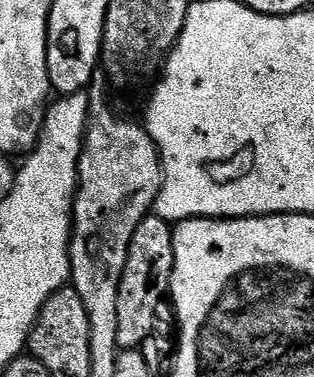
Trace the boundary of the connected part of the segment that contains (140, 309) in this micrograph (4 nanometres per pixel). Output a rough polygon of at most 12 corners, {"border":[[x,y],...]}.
{"border":[[172,226],[133,231],[117,295],[117,343],[153,331],[175,266]]}

